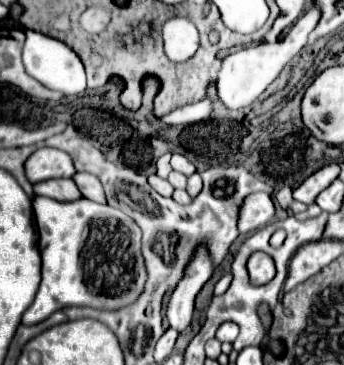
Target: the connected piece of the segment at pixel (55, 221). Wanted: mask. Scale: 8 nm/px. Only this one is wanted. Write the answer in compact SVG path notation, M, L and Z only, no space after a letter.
M36 196L32 200L36 226L38 226L38 248L42 256L42 282L32 306L24 312L22 324L34 326L66 306L88 306L96 310L120 310L134 304L144 292L148 272L142 252L142 230L124 212L98 204L88 198L76 202L56 202L50 198Z

